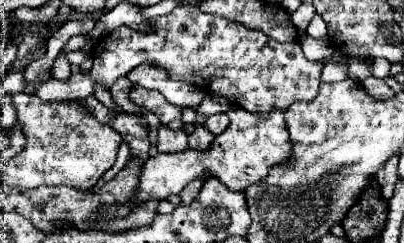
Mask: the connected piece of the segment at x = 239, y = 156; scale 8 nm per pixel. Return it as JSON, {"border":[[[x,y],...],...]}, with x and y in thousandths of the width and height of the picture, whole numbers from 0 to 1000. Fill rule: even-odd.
{"border":[[[572,436],[557,469],[572,502],[552,551],[532,560],[512,617],[463,609],[453,626],[389,634],[384,650],[364,658],[349,708],[344,823],[408,823],[418,798],[443,798],[468,749],[493,741],[507,716],[547,741],[567,782],[611,782],[616,765],[656,741],[676,683],[715,667],[725,642],[725,593],[700,453],[676,444],[661,477],[641,477],[611,461],[606,444]]]}

